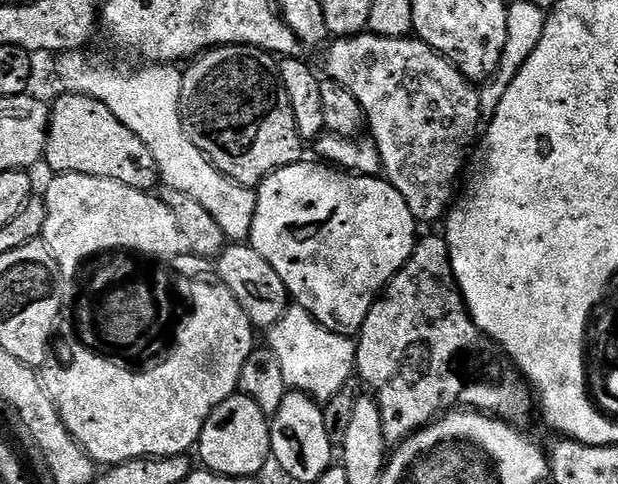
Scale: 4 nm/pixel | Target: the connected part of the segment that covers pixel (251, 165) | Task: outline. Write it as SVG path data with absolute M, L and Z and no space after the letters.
M246 46L213 48L204 52L202 56L192 59L189 67L191 69L186 69L183 72L181 106L179 107L181 110L181 122L185 126L185 134L189 138L189 142L193 142L193 146L197 146L197 150L203 152L204 157L211 161L212 166L217 170L221 170L230 180L236 180L239 184L258 186L263 183L264 178L269 174L273 174L290 164L298 164L304 159L303 148L305 148L305 141L299 137L297 122L293 118L293 106L289 106L289 94L285 94L285 86L281 82L279 64L276 57L272 56L270 52L262 52L260 48L249 48Z

